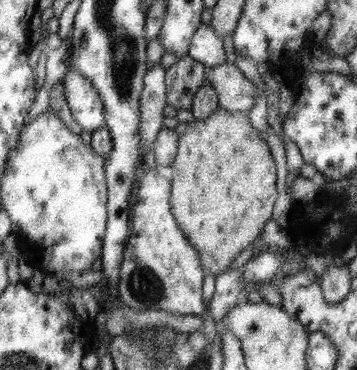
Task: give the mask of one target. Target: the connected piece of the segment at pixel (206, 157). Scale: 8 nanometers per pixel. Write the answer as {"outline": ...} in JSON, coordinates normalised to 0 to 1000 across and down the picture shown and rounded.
{"outline":[[[608,292],[602,305],[569,327],[543,327],[501,351],[501,403],[482,454],[479,570],[513,619],[527,651],[563,681],[560,711],[571,738],[627,738],[681,676],[703,668],[731,632],[737,605],[759,589],[759,568],[776,541],[770,508],[770,432],[754,416],[748,389],[725,370],[697,324],[695,303],[641,305]]]}

